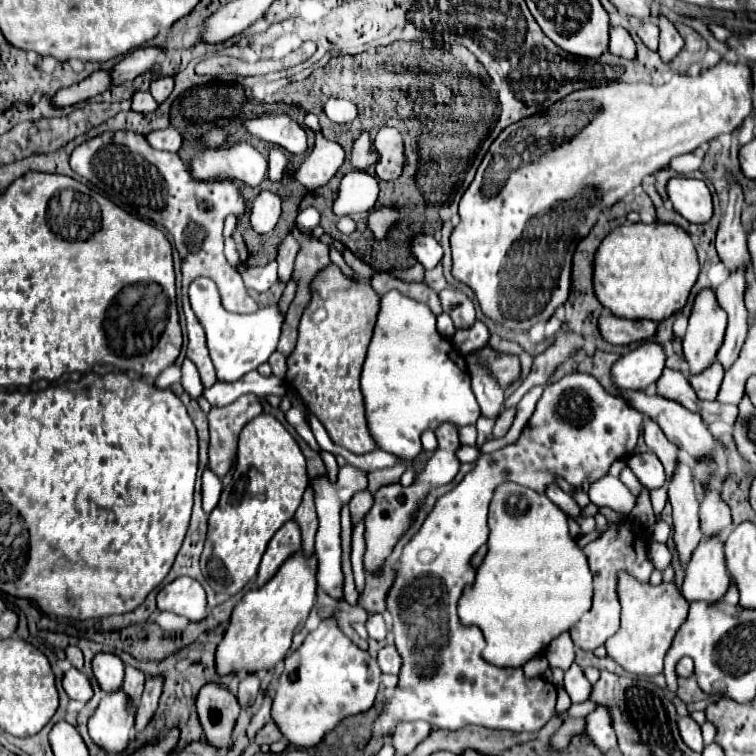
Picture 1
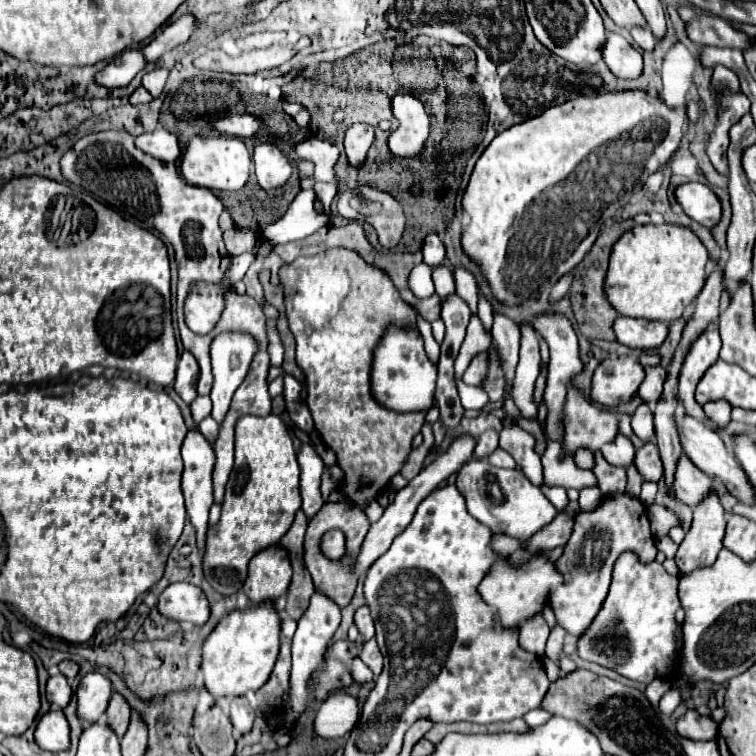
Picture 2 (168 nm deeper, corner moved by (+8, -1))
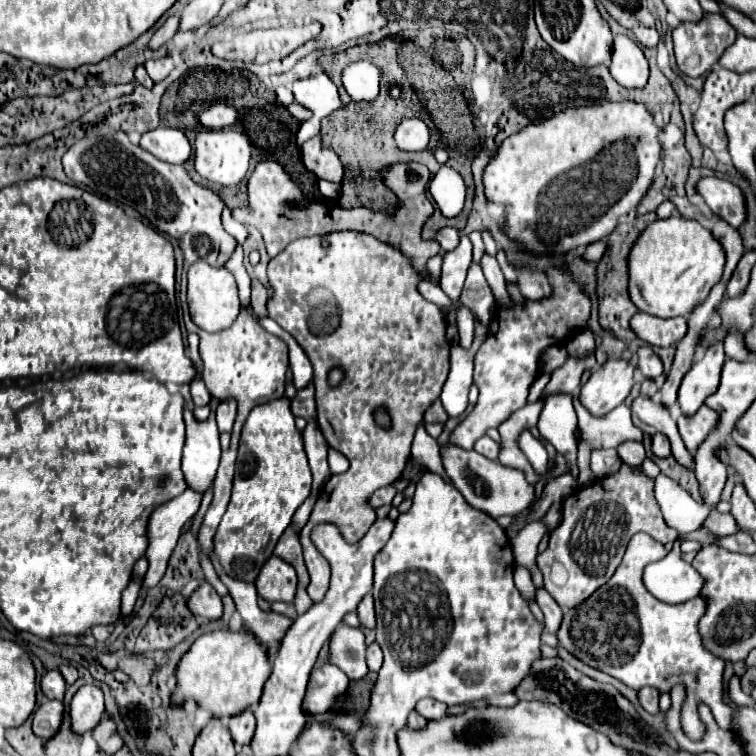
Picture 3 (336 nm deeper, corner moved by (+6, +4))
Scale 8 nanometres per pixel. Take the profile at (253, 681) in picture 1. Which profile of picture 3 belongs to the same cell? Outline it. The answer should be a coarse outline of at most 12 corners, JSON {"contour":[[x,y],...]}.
{"contour":[[250,709],[228,719],[236,743],[250,741],[254,735],[254,715]]}

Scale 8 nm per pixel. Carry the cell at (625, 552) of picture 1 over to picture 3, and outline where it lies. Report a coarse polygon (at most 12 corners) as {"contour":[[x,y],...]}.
{"contour":[[622,465],[564,501],[536,557],[562,609],[614,575],[634,533],[662,545],[642,469]]}

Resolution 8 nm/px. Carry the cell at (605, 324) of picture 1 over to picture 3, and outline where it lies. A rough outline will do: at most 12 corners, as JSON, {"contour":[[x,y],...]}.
{"contour":[[686,317],[630,319],[632,331],[654,347],[670,347],[686,335]]}

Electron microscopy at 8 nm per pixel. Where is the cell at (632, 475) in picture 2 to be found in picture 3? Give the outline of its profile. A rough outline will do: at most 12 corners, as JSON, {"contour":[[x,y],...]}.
{"contour":[[642,443],[618,447],[622,463],[638,469],[648,457]]}

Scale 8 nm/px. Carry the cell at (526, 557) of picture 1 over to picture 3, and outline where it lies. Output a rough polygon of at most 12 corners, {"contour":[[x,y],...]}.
{"contour":[[448,443],[448,479],[492,517],[526,511],[536,499],[524,471]]}

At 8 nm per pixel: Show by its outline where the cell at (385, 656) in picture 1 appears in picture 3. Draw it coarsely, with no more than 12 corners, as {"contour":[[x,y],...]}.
{"contour":[[376,641],[368,645],[366,661],[370,671],[382,667],[382,649]]}

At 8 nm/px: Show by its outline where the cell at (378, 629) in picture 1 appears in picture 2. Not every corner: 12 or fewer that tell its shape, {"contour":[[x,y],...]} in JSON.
{"contour":[[360,606],[354,614],[360,634],[374,638],[374,620],[368,606]]}

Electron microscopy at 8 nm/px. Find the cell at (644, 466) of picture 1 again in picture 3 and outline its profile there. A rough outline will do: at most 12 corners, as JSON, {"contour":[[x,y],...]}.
{"contour":[[664,435],[652,437],[652,455],[666,459],[670,443]]}

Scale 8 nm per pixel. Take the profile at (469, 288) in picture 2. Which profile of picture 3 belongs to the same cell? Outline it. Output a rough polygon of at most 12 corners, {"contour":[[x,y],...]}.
{"contour":[[472,233],[472,263],[480,263],[484,253],[481,233]]}

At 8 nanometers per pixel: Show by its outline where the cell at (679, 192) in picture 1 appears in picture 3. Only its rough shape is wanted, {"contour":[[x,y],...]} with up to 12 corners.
{"contour":[[718,177],[696,183],[696,193],[730,227],[746,217],[744,197]]}

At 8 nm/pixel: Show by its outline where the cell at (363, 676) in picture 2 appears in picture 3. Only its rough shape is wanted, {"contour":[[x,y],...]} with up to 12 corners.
{"contour":[[336,627],[330,663],[348,679],[368,673],[360,629]]}

